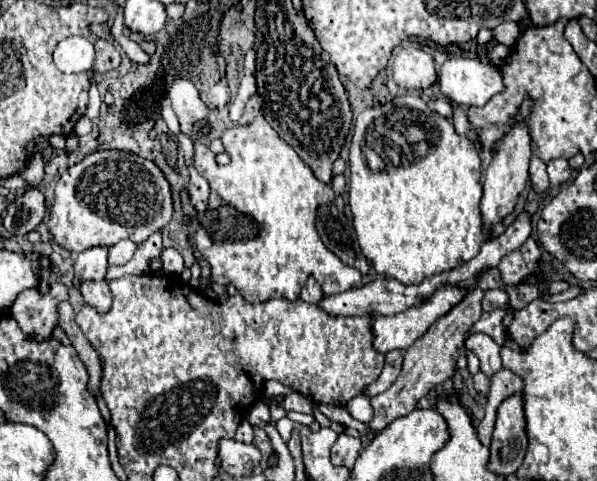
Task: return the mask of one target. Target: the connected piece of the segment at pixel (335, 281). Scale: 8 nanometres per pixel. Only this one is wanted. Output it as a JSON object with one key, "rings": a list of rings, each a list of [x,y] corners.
{"rings":[[[257,116],[251,124],[245,126],[233,126],[229,130],[223,132],[223,146],[227,150],[227,154],[231,156],[231,162],[227,166],[219,166],[215,162],[215,154],[199,140],[195,140],[195,168],[197,172],[209,182],[211,190],[217,190],[217,194],[221,194],[221,198],[237,208],[243,214],[251,214],[251,218],[257,218],[257,222],[263,226],[261,236],[253,238],[253,240],[237,240],[237,242],[215,242],[205,228],[199,228],[195,232],[195,242],[199,252],[207,258],[207,262],[211,264],[211,278],[217,284],[233,284],[249,302],[265,302],[273,296],[285,296],[289,300],[297,300],[299,298],[300,289],[307,282],[309,276],[313,276],[319,286],[323,288],[323,292],[327,296],[335,296],[341,292],[347,292],[351,288],[359,288],[363,284],[363,276],[357,268],[345,266],[333,252],[329,252],[325,248],[325,244],[321,244],[321,238],[317,236],[315,230],[315,212],[319,204],[329,204],[335,200],[333,188],[327,184],[321,184],[313,172],[309,172],[309,168],[305,168],[305,162],[297,156],[297,152],[293,148],[289,148],[289,144],[285,144],[277,132],[269,126],[269,122],[263,116]]]}

